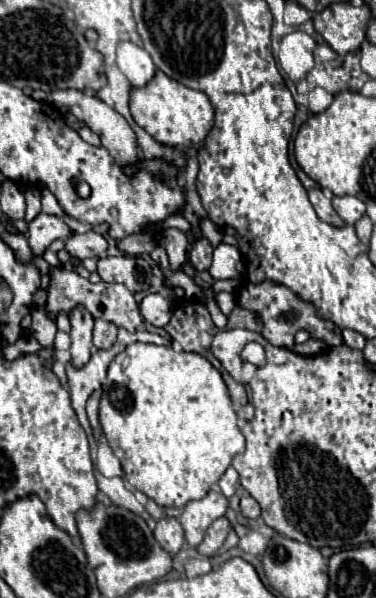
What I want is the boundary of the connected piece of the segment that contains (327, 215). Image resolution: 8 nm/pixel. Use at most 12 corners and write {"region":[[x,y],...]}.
{"region":[[310,188],[308,198],[316,214],[332,226],[346,222],[320,188]]}

